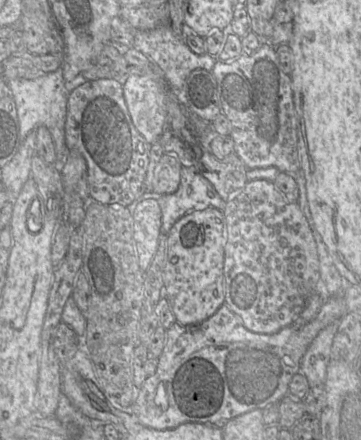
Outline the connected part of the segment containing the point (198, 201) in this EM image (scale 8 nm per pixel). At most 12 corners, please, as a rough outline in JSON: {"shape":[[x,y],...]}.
{"shape":[[182,166],[176,192],[158,197],[162,233],[184,215],[226,201],[195,168]]}

